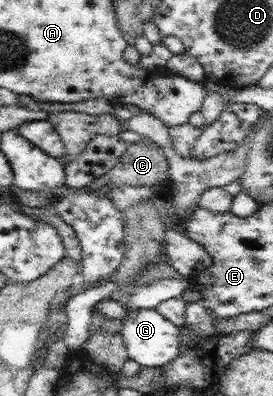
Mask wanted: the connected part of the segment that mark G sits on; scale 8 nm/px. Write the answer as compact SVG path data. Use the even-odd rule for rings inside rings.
M129 309L124 315L120 336L130 359L144 367L161 367L180 353L180 327L164 318L156 309Z

